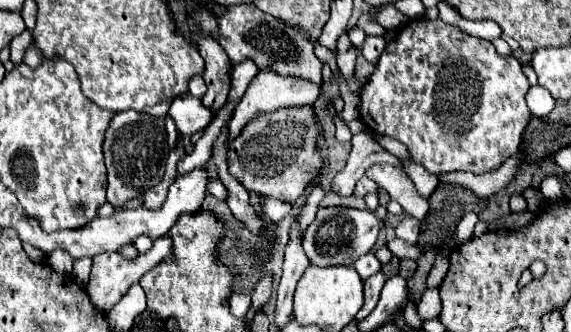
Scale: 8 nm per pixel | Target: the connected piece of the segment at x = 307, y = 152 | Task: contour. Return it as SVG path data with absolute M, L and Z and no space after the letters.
M312 106L278 110L274 114L254 118L228 150L228 172L238 178L240 184L250 192L296 204L320 168L320 158L316 158L314 142L316 114Z

